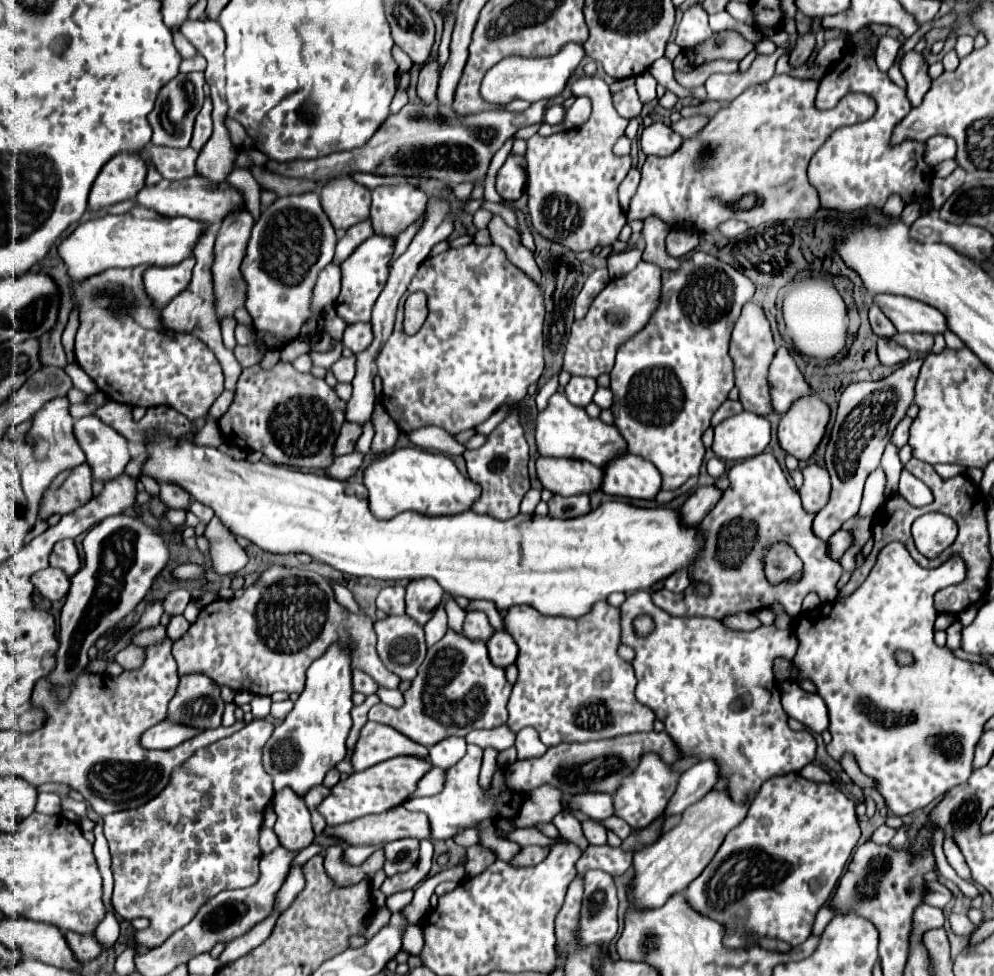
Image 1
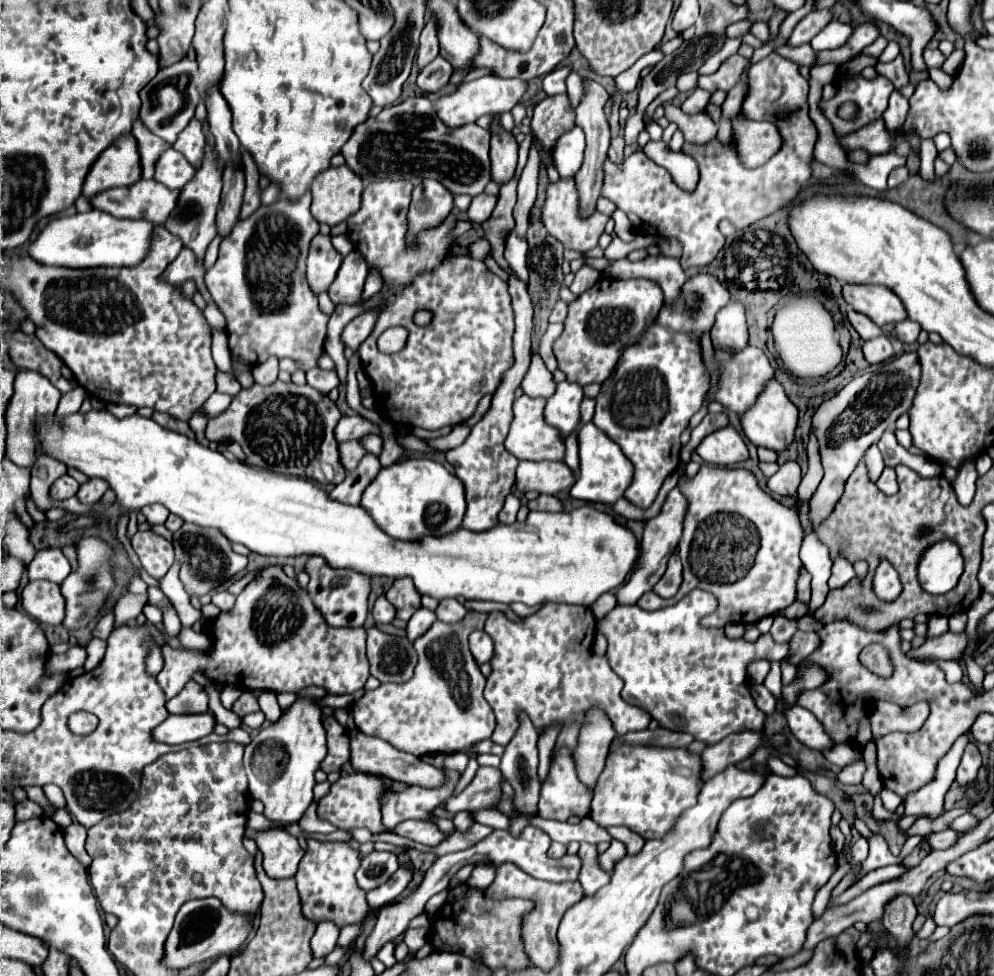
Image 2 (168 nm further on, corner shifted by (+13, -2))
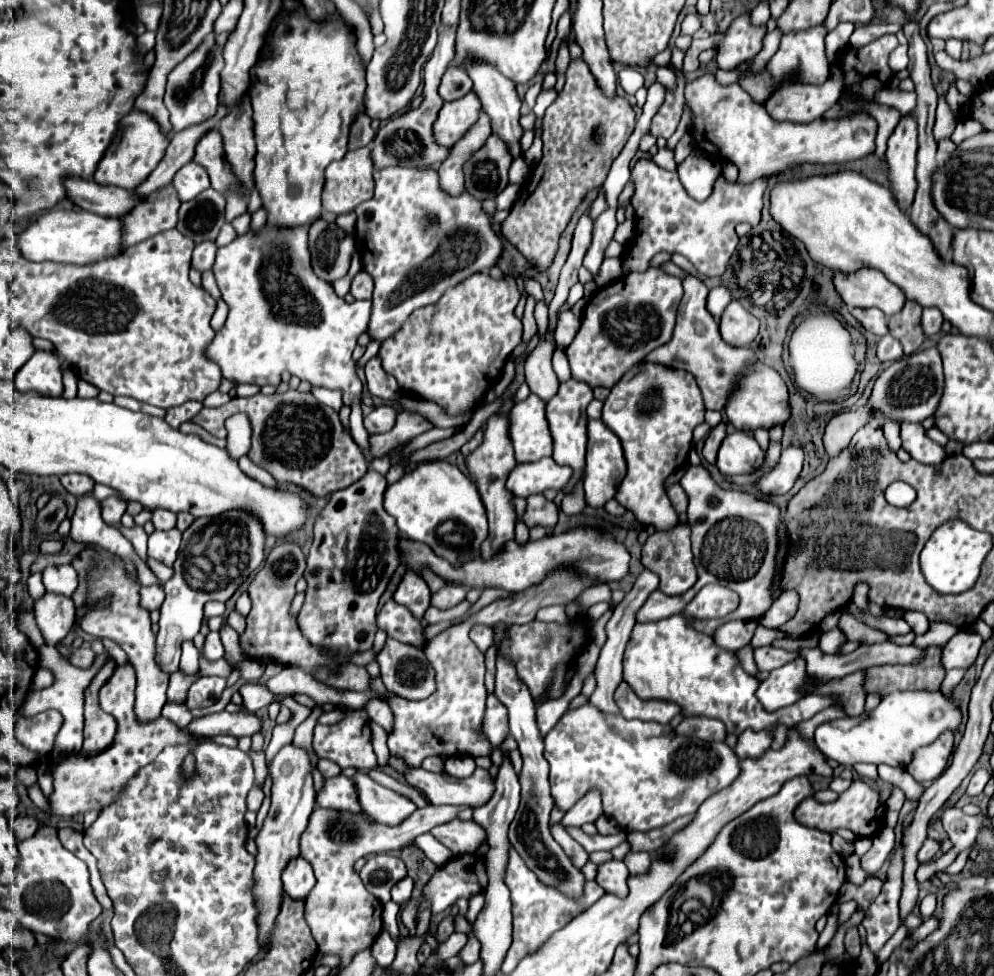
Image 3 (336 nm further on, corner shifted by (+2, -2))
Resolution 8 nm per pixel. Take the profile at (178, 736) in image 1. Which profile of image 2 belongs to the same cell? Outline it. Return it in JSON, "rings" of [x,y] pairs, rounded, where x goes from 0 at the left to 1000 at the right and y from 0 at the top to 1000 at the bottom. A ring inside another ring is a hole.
{"rings":[[[212,730],[170,734],[164,742],[160,742],[154,748],[154,756],[166,762],[184,762],[210,754],[214,746],[216,746],[216,734]]]}

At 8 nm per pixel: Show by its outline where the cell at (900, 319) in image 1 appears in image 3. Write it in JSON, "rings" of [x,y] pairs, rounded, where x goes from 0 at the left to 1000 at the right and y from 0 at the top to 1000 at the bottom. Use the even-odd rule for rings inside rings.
{"rings":[[[863,277],[861,281],[839,281],[839,293],[853,314],[885,316],[891,324],[907,320],[909,299],[885,277]]]}

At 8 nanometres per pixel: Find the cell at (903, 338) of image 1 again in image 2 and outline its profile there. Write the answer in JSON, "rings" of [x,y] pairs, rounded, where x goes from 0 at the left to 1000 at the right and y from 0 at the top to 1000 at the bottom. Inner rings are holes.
{"rings":[[[912,326],[910,330],[904,330],[904,332],[900,334],[902,346],[904,346],[906,350],[910,350],[910,352],[921,352],[925,340],[927,340],[927,334],[923,334],[923,330],[919,330],[919,328],[914,328],[914,326]]]}

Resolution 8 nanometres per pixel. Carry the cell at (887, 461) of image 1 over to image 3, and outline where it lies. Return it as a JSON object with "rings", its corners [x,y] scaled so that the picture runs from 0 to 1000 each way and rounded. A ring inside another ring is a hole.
{"rings":[[[909,432],[905,436],[905,447],[907,447],[907,459],[924,473],[928,475],[944,475],[952,469],[952,463],[948,457],[940,455],[938,451],[932,449],[928,434],[915,434]]]}

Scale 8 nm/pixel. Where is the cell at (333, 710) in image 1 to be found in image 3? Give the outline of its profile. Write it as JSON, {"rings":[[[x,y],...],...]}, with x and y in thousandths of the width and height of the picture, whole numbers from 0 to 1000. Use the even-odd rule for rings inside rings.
{"rings":[[[288,762],[286,766],[280,768],[280,773],[272,779],[270,791],[274,797],[274,826],[272,832],[266,840],[264,852],[258,857],[260,865],[260,877],[258,877],[258,926],[262,928],[262,967],[268,969],[268,961],[276,949],[276,941],[282,930],[282,916],[284,916],[284,902],[282,895],[286,887],[290,885],[292,879],[296,879],[300,873],[300,863],[304,852],[310,846],[312,834],[316,832],[318,826],[318,809],[316,809],[316,783],[314,783],[314,773],[308,766],[300,766],[296,762]]]}

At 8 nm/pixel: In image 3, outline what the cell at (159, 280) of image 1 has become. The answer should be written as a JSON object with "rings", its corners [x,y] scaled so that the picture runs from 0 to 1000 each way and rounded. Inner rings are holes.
{"rings":[[[203,248],[193,258],[193,275],[199,279],[213,277],[217,268],[217,250],[215,248]]]}

